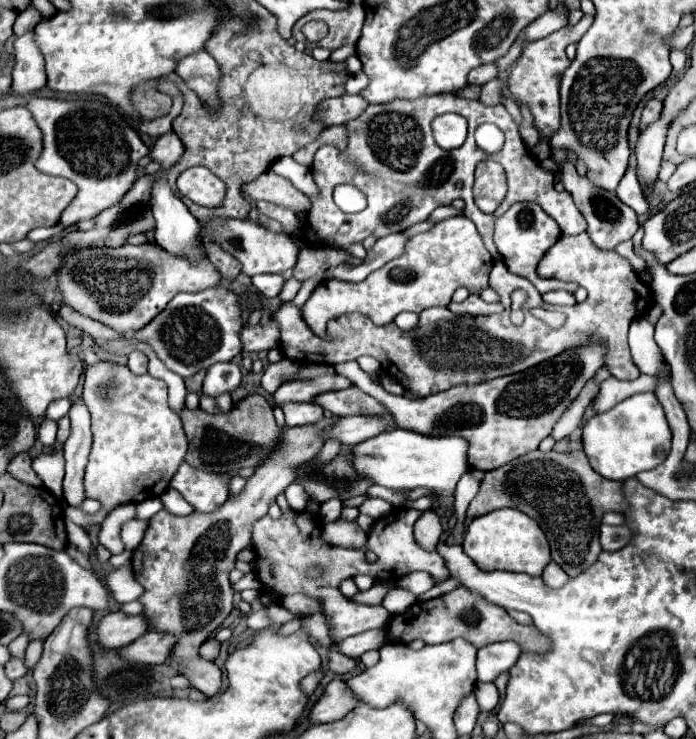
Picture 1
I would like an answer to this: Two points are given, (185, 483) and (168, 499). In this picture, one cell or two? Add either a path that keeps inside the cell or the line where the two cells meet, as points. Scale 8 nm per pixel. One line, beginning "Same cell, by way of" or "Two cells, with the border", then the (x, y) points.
Two cells, with the border (170, 487), (180, 492), (183, 498), (190, 505), (194, 506), (194, 511)

